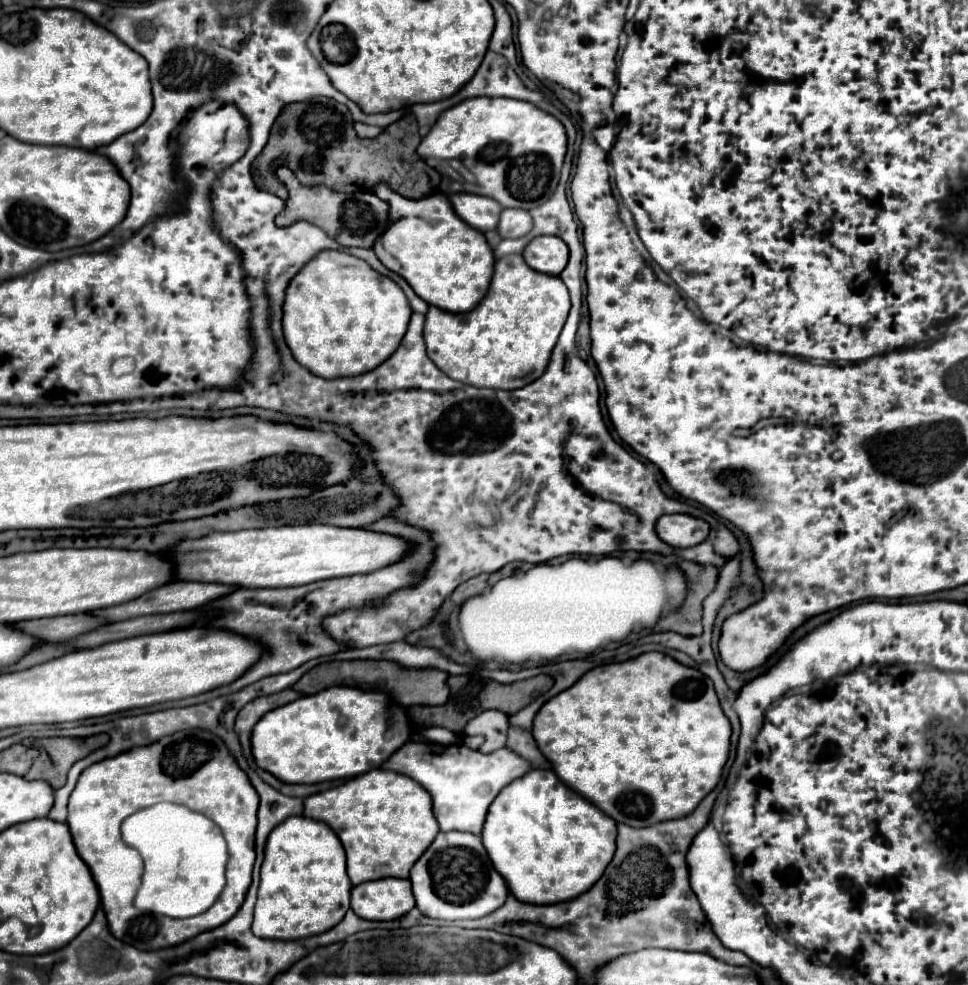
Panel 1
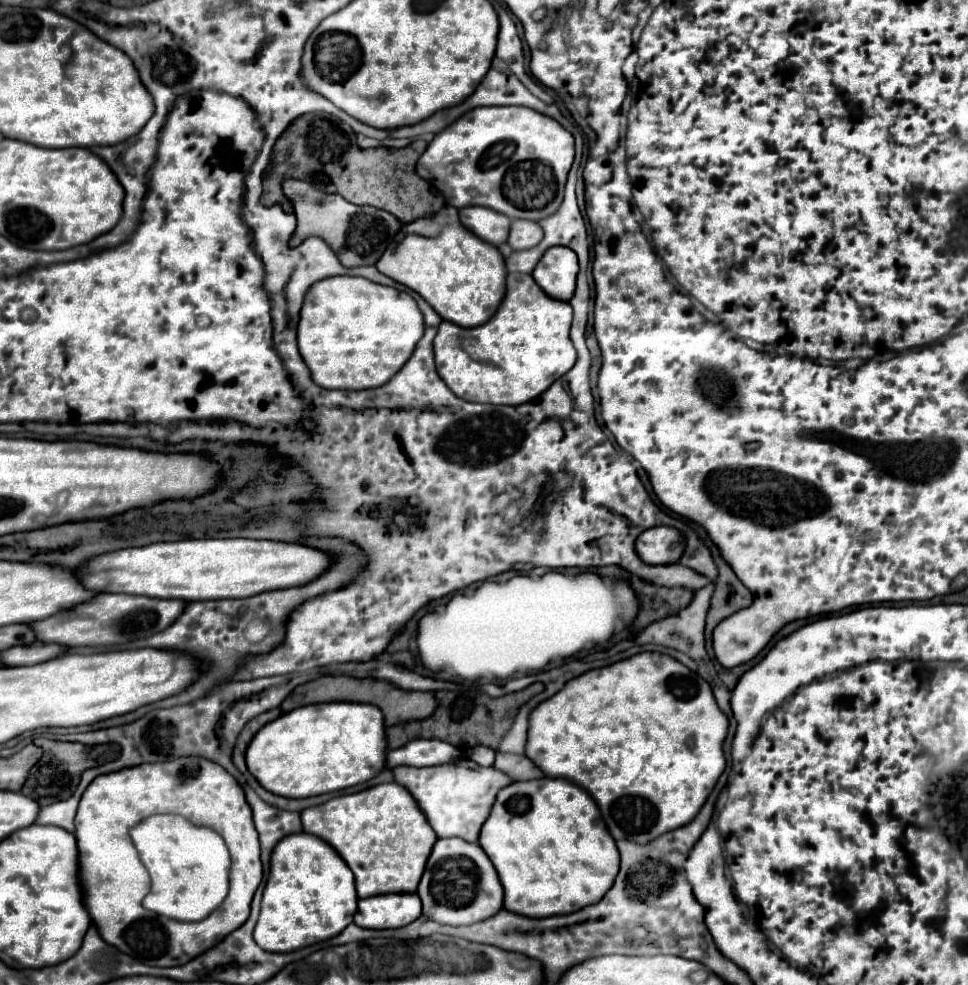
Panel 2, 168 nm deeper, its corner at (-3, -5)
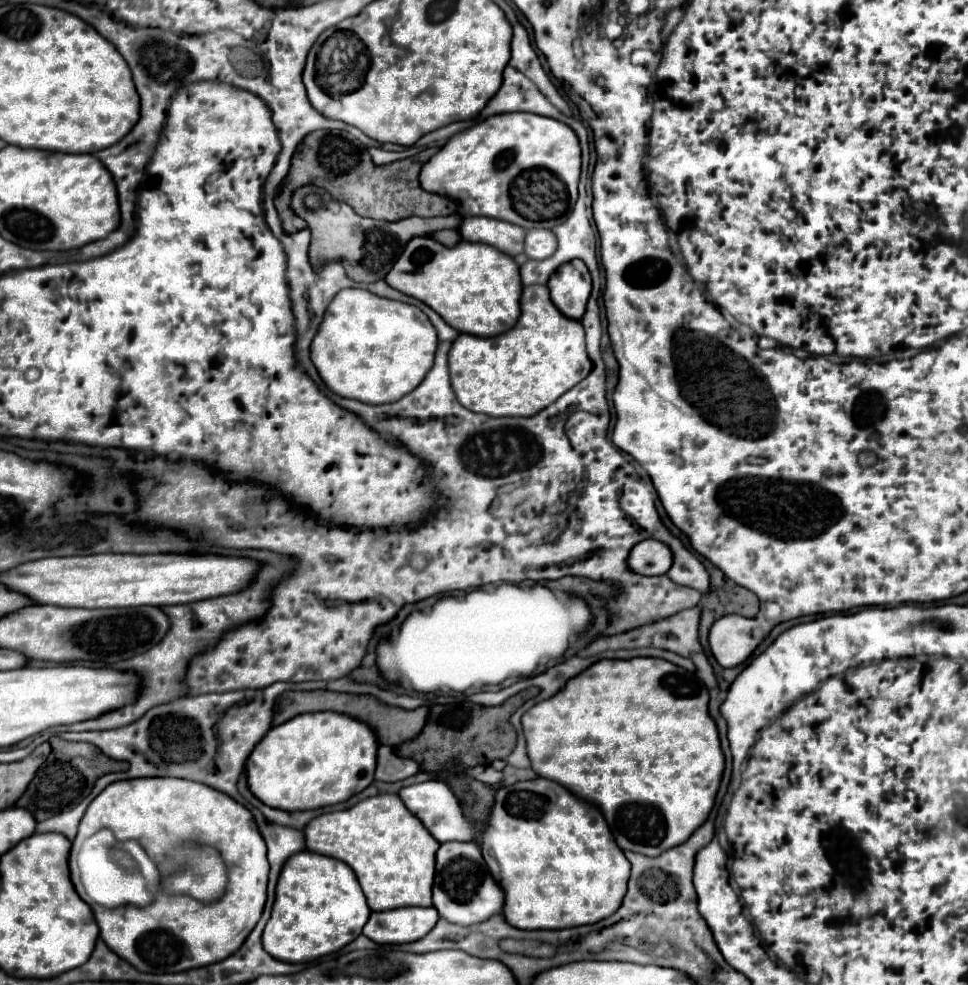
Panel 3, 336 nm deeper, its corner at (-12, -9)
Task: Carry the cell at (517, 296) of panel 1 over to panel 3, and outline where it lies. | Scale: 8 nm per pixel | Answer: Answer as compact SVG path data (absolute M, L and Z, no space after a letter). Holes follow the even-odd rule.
M527 285L521 293L521 315L517 325L495 337L473 337L461 333L449 351L449 375L451 387L463 407L475 413L491 417L531 417L543 407L551 405L565 391L583 381L591 371L591 359L585 351L585 333L581 321L565 319L553 301L545 285Z

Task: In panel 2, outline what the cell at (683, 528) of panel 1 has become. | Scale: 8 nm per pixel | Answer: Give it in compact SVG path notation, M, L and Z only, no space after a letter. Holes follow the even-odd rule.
M654 527L640 533L636 539L636 553L648 565L676 563L684 553L684 539L672 527Z

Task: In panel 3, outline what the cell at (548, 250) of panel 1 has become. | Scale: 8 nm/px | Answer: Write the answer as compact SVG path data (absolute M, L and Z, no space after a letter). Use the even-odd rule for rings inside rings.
M579 259L563 263L549 277L547 287L551 291L551 301L563 315L571 319L583 317L591 293L591 277L585 263L581 263Z

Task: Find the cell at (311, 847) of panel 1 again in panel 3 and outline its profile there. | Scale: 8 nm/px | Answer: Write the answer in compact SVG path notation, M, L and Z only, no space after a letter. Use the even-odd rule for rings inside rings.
M313 851L291 855L277 883L277 897L271 919L263 931L263 947L269 955L285 963L305 963L329 955L361 935L369 919L369 905L353 869L331 857Z

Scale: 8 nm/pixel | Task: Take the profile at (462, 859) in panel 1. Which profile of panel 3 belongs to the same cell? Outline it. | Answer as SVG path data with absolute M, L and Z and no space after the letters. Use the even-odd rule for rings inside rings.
M475 841L469 843L443 843L437 851L437 873L435 873L435 885L433 885L433 907L437 909L441 919L449 919L449 923L455 925L477 925L493 915L497 915L503 909L505 891L501 891L501 885L493 879L489 867L485 867L485 859L481 855L481 849Z

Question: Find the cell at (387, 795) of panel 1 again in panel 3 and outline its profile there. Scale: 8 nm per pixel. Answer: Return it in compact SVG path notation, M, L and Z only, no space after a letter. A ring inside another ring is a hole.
M397 793L375 795L349 809L323 813L309 821L305 839L309 851L345 861L355 871L371 911L431 905L435 853L439 843L425 831L425 825L405 809Z

